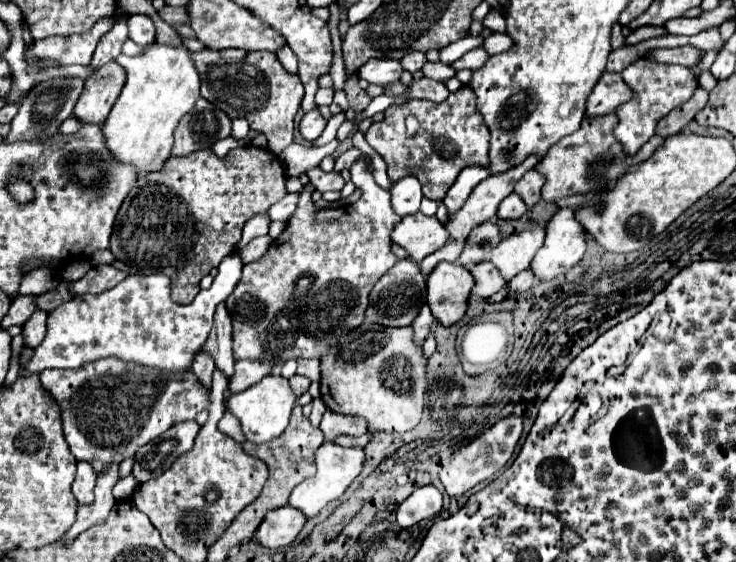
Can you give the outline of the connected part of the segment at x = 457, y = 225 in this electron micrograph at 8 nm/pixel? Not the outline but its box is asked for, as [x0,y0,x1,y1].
[421,155,541,275]

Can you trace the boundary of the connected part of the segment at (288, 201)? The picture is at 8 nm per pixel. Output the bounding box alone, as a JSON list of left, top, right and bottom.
[267,193,301,221]

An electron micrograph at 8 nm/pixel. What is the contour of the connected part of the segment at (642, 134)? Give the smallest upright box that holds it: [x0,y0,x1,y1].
[613,59,697,155]

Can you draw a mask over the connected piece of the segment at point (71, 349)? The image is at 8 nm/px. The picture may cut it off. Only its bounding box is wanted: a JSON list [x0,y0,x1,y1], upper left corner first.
[27,253,243,379]

